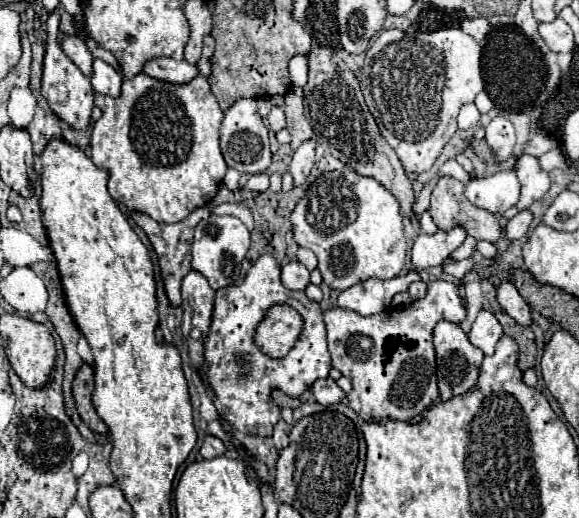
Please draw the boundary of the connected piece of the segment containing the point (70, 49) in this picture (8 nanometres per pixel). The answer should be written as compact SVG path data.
M63 34L61 48L79 66L79 70L85 76L91 76L91 60L93 60L93 56L91 56L89 48L85 46L85 42L79 36L67 36L67 34Z

